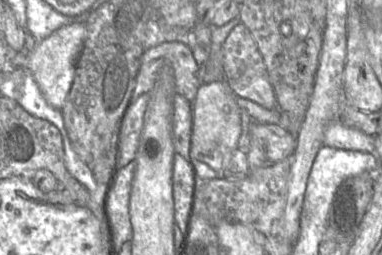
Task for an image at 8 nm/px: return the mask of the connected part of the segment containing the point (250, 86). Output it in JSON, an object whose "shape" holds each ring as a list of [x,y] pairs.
{"shape":[[[239,23],[222,45],[224,80],[238,97],[246,98],[265,109],[275,109],[277,98],[264,60],[254,38],[246,26]]]}

